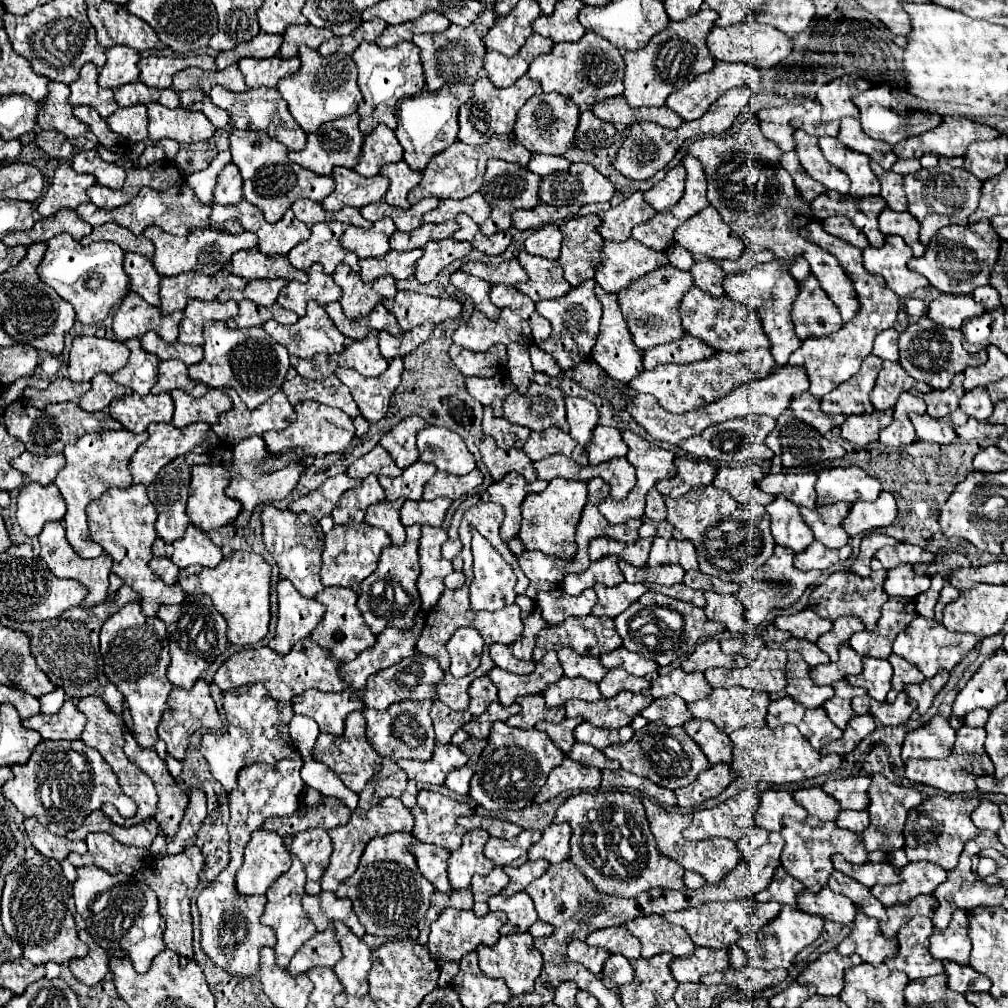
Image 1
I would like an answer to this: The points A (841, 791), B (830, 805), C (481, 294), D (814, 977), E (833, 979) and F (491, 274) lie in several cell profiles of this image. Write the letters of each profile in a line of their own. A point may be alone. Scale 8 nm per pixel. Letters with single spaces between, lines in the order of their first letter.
A
B
C
D E
F

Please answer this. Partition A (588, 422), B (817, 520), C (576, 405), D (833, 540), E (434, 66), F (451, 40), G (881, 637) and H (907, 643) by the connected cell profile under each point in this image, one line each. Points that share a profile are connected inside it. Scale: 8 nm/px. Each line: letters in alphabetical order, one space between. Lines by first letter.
A C
B D
E F
G
H

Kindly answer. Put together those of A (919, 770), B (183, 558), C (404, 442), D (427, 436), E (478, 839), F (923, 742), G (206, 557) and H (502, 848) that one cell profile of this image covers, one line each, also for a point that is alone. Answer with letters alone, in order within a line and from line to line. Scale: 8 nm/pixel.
A
B G
C
D
E
F
H

